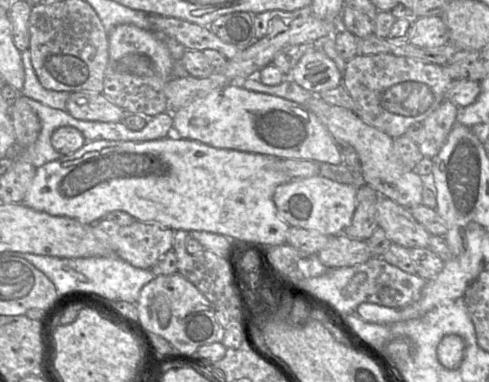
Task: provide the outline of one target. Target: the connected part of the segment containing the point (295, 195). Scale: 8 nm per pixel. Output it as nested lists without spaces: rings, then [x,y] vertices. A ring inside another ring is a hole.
[[[316,175],[303,179],[292,179],[276,187],[273,194],[279,217],[290,227],[315,230],[328,237],[343,233],[349,226],[356,209],[357,185],[338,183]]]

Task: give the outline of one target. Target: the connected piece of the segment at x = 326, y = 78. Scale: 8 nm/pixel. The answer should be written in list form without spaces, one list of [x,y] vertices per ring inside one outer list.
[[[319,47],[307,51],[286,77],[313,93],[332,90],[343,78],[336,64]]]

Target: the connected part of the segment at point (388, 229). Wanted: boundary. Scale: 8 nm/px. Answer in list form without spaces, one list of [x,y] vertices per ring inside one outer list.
[[[379,196],[377,222],[392,243],[411,248],[429,248],[431,234],[418,223],[410,212],[393,200]]]

